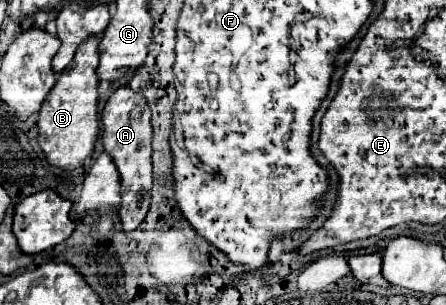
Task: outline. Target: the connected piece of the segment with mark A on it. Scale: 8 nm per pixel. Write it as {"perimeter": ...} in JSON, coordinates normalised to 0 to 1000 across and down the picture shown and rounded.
{"perimeter":[[[291,279],[265,285],[251,318],[238,331],[233,364],[229,364],[229,469],[238,502],[251,508],[265,567],[269,567],[269,626],[274,626],[274,672],[269,672],[269,718],[274,718],[274,751],[296,757],[305,751],[336,679],[336,646],[341,646],[341,403],[336,403],[336,351],[327,325],[296,298]]]}

